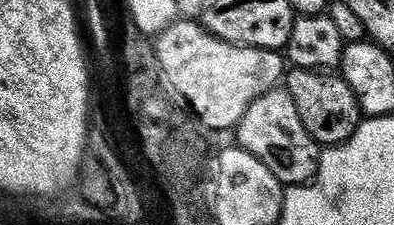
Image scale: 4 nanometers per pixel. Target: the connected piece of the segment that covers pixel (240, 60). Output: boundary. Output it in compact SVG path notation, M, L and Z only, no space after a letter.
M181 19L166 26L156 41L157 61L164 62L173 86L192 101L208 125L223 126L227 131L235 130L245 111L286 73L286 61L279 52L231 45L213 37L201 24L196 22L195 25L192 19Z

